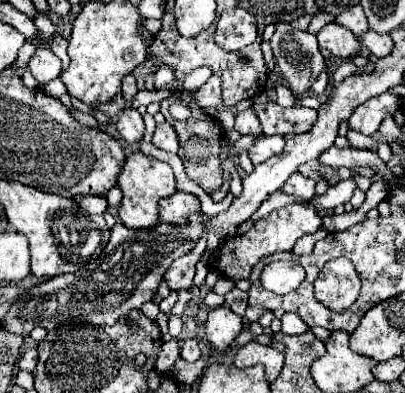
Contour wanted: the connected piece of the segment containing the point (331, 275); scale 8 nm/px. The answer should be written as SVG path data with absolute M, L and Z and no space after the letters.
M334 258L324 264L318 280L314 282L314 296L326 308L342 313L348 309L348 302L354 302L361 291L361 282L346 258Z

